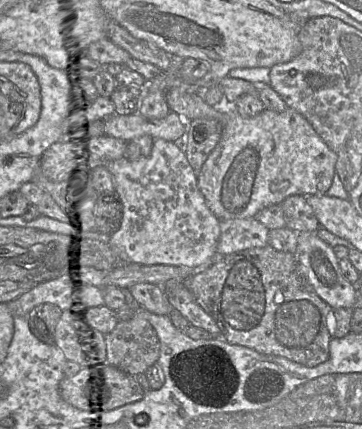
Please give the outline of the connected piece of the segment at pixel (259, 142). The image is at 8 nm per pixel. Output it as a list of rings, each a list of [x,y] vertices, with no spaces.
[[[179,86],[166,91],[165,98],[171,111],[185,121],[209,118],[222,124],[221,139],[197,175],[198,187],[206,204],[219,220],[255,217],[263,208],[281,204],[290,196],[325,195],[331,188],[336,173],[337,154],[316,133],[308,120],[294,109],[288,107],[283,112],[265,109],[255,117],[244,118],[236,110],[212,107],[202,95]]]

